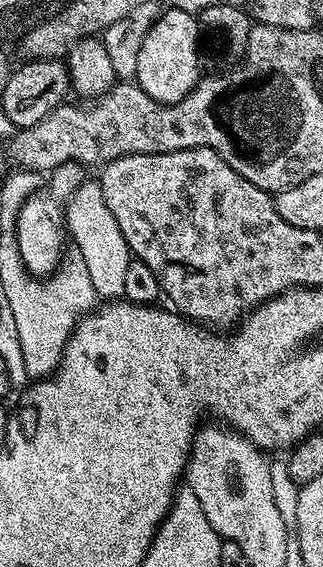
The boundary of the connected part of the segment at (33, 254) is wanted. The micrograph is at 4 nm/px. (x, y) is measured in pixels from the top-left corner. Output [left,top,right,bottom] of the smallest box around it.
[18,162,84,277]

